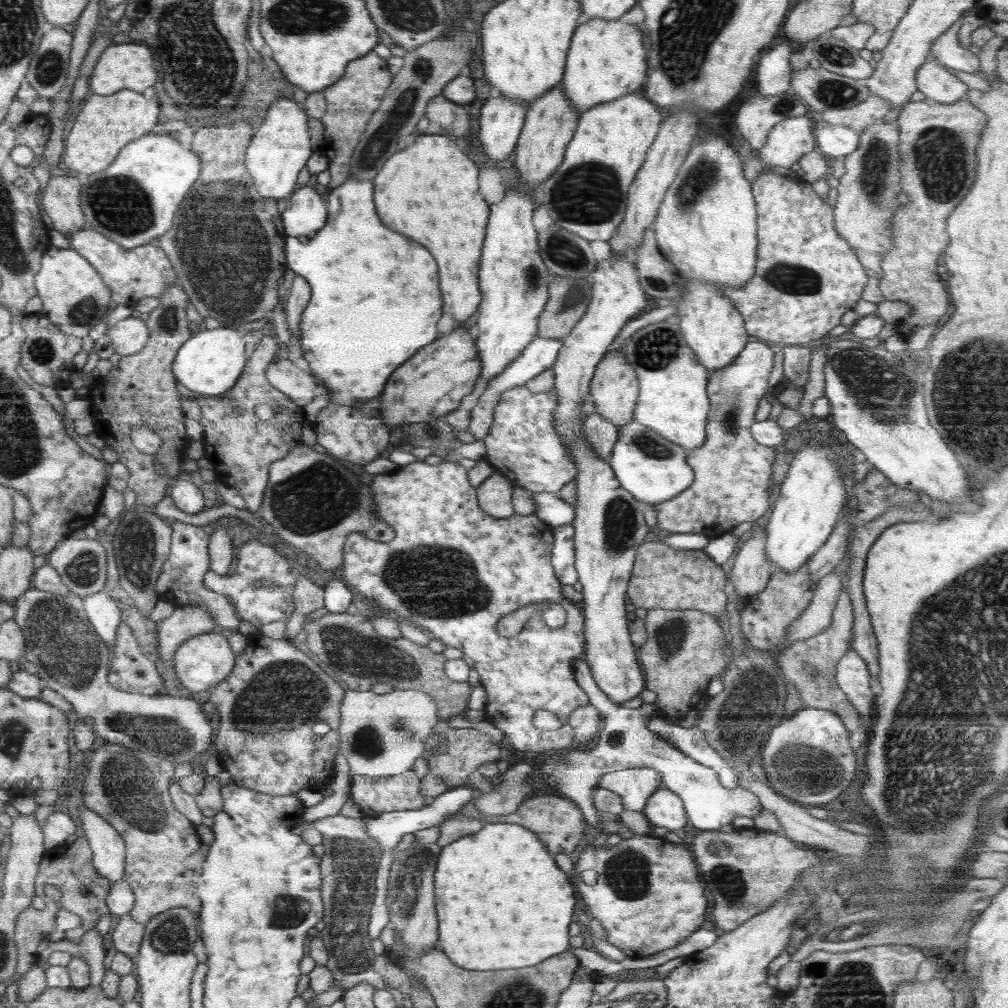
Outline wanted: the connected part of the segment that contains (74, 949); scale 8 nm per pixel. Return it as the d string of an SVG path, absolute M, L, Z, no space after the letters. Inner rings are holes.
M96 926L94 930L89 930L85 936L82 937L80 943L61 939L57 942L51 942L49 947L54 952L68 952L72 954L73 958L80 958L90 968L90 985L100 985L102 977L106 973L104 968L104 948L102 945L103 936L98 934Z

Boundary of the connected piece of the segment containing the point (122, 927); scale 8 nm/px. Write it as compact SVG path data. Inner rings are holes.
M130 913L122 915L113 932L113 942L117 952L136 958L145 936L145 925L132 918Z

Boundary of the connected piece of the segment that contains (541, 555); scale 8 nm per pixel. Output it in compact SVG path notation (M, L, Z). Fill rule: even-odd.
M443 460L439 464L432 465L425 461L414 461L398 468L392 473L374 475L374 480L370 483L370 487L372 487L372 491L374 491L374 511L376 511L376 516L374 517L386 521L386 523L392 527L395 535L391 541L376 542L376 540L372 538L366 538L366 534L362 534L362 532L349 534L343 550L343 565L339 570L339 574L345 581L345 584L355 593L360 593L362 598L371 605L379 607L380 609L386 608L386 610L392 610L392 612L396 612L396 614L399 614L399 616L403 618L414 620L414 622L411 623L417 626L427 624L427 629L434 634L435 638L440 639L447 647L459 648L464 655L470 657L474 661L476 672L480 675L482 687L487 693L487 706L484 709L485 718L487 722L492 723L496 728L502 730L506 736L505 742L511 747L518 751L534 750L534 752L544 752L555 749L567 750L570 748L574 742L574 732L572 728L567 726L567 719L577 707L584 707L589 702L586 692L580 688L574 675L574 662L576 662L578 658L582 658L585 650L584 644L586 644L586 639L584 639L584 626L586 619L584 619L581 607L562 595L562 584L556 578L550 556L554 542L554 535L552 534L553 527L547 522L540 520L540 518L534 514L524 516L514 513L505 519L494 518L486 514L477 502L477 494L475 488L468 481L466 468L460 465L460 463ZM542 601L553 601L564 607L567 615L566 622L563 626L550 629L543 620L534 618L529 620L516 636L508 638L498 634L496 626L500 618L518 610L518 608ZM540 709L554 713L564 724L564 727L548 732L535 728L532 720L534 713Z

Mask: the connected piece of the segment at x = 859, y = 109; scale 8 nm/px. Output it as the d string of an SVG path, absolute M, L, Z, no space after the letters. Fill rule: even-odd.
M871 92L870 96L866 97L860 104L844 112L839 113L834 108L824 110L822 112L822 121L842 125L847 124L860 133L868 125L872 125L874 121L883 119L890 110L890 101Z

